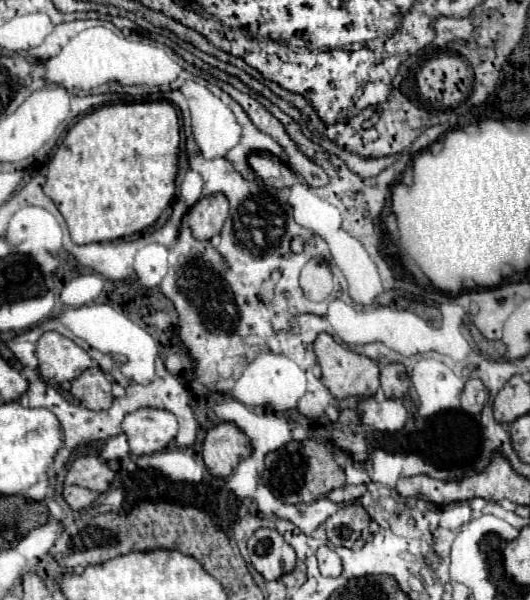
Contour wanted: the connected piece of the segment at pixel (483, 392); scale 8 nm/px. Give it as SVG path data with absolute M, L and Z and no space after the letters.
M467 379L465 381L465 389L461 395L461 409L465 413L469 413L469 415L481 413L487 399L489 399L489 393L479 379Z

